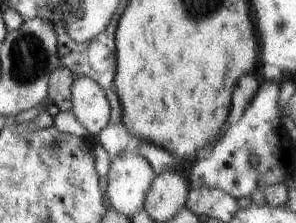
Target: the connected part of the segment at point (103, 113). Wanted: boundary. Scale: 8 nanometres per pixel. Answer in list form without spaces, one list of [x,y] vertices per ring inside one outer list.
[[[78,77],[71,88],[72,113],[88,131],[88,136],[96,134],[110,125],[110,102],[104,89],[91,78]]]

